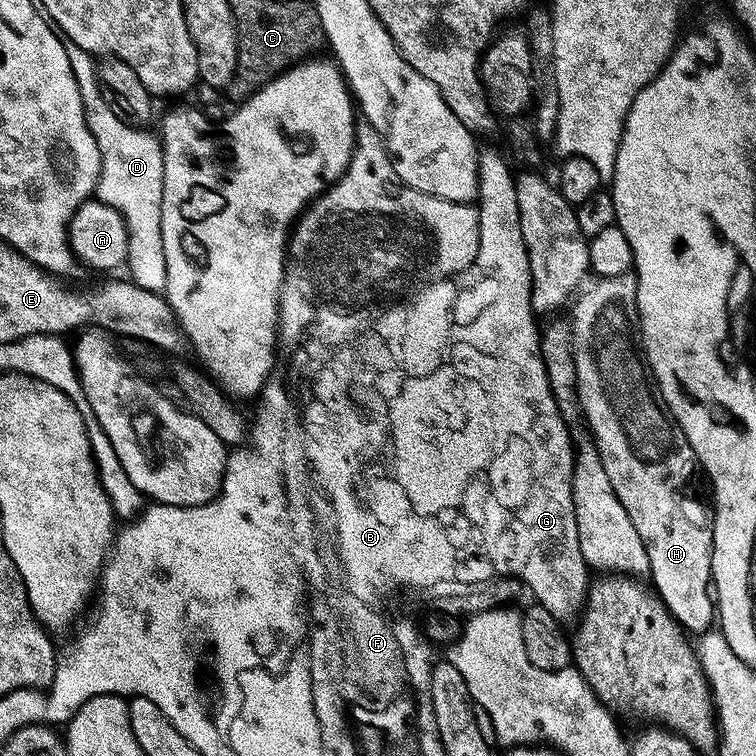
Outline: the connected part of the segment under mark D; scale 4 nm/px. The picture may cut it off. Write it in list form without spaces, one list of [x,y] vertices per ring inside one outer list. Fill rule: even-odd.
[[[81,69],[77,73],[77,80],[82,94],[84,117],[101,156],[96,198],[124,216],[128,232],[126,269],[130,272],[129,279],[139,288],[163,293],[168,285],[161,232],[163,145],[157,135],[152,136],[146,132],[147,129],[126,122],[113,108],[97,85],[93,69]]]

